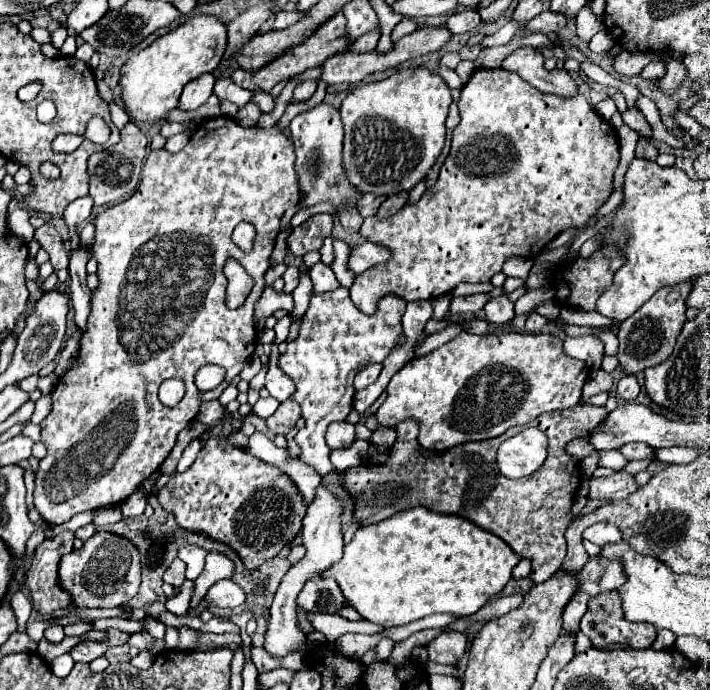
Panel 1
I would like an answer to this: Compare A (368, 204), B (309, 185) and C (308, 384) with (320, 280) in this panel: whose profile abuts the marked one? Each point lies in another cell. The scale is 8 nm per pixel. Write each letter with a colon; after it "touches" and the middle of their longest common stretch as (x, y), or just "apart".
A: apart
B: apart
C: touches (326, 292)

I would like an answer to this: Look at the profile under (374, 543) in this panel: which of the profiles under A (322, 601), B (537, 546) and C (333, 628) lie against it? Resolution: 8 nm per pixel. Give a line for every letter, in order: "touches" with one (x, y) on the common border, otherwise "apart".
A: touches (337, 583)
B: touches (452, 514)
C: touches (373, 622)

